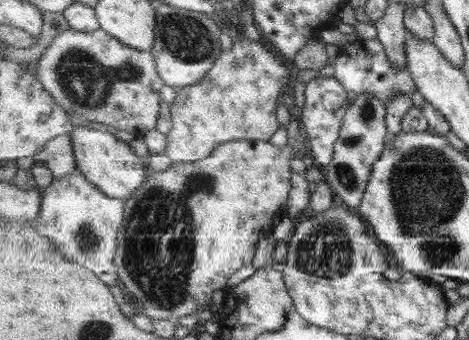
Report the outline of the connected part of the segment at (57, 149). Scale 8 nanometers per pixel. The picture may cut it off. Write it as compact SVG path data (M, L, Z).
M62 134L60 137L52 138L33 160L35 164L50 168L55 178L68 178L68 174L77 170L70 134Z

